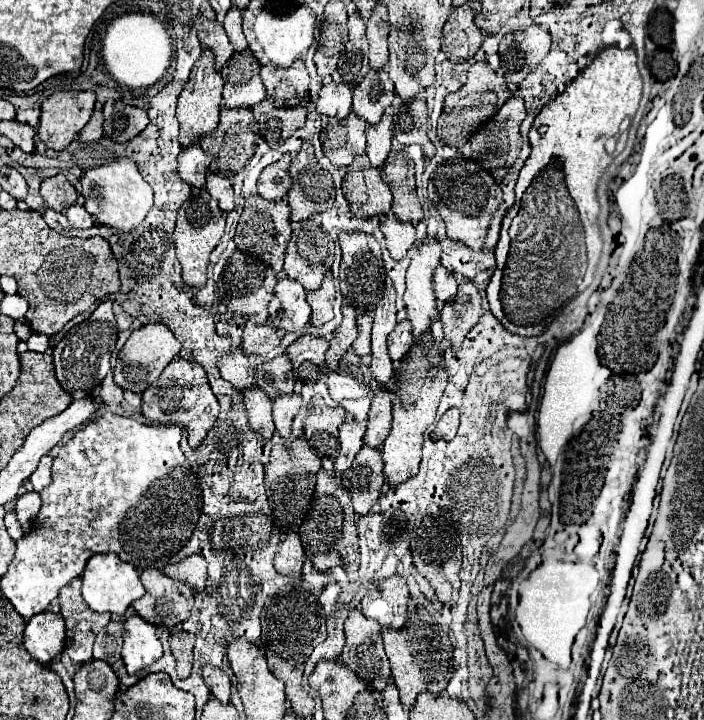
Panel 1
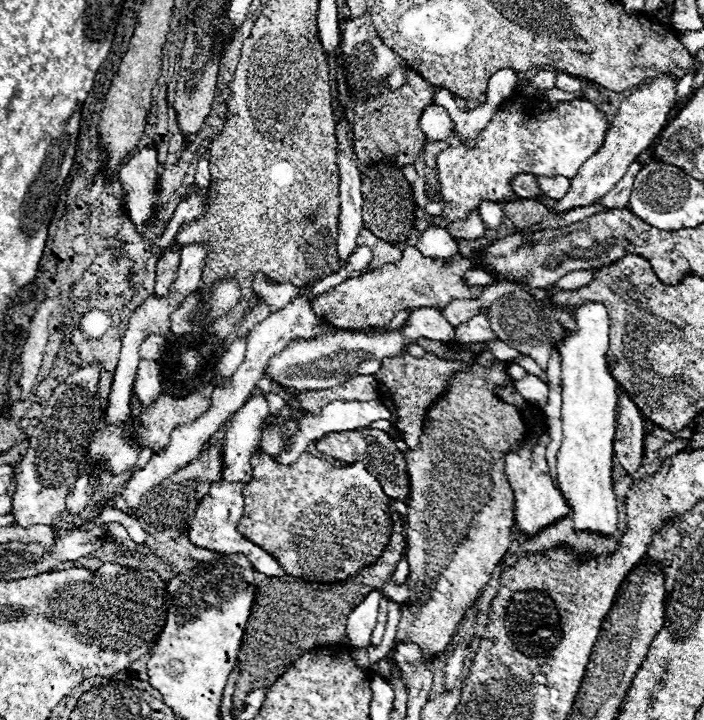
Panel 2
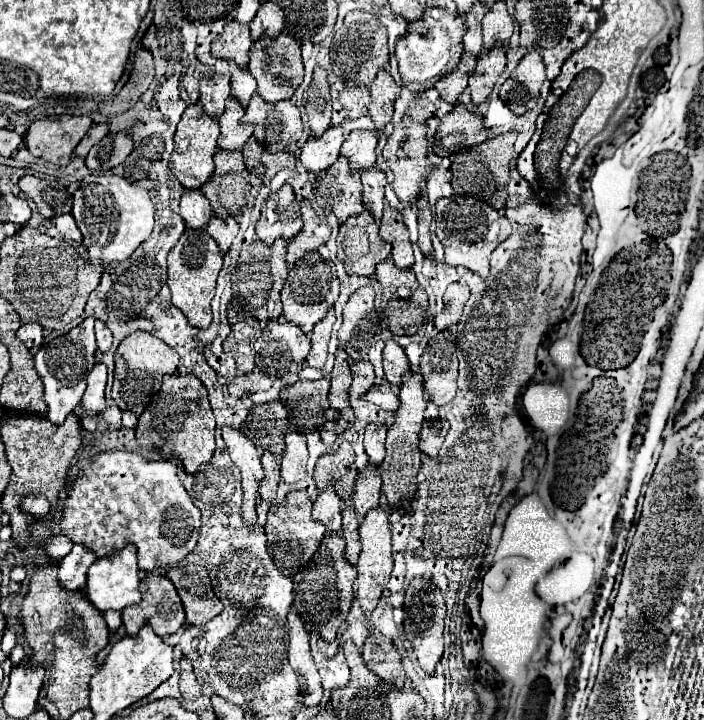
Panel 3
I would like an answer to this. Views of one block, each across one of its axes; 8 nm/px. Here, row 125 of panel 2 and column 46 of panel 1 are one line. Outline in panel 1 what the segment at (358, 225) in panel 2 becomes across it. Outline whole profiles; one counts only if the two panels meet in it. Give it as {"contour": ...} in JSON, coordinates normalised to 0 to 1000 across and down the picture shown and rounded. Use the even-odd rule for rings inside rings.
{"contour":[[[48,461],[48,464],[37,472],[37,481],[40,481],[40,486],[45,486],[45,489],[65,489],[65,483],[68,483],[68,467]]]}

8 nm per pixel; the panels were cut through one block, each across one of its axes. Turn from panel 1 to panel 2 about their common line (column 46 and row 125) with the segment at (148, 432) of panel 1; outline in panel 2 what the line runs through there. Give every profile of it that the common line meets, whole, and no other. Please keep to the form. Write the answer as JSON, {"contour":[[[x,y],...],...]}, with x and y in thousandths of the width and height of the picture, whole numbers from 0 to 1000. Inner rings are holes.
{"contour":[[[730,128],[707,147],[702,167],[679,183],[673,203],[651,194],[622,211],[619,247],[625,256],[625,275],[631,281],[625,300],[639,308],[659,306],[662,297],[676,292],[685,278],[736,278],[736,269],[727,264],[727,247],[733,242],[815,247],[821,233],[852,208],[861,181],[864,169],[858,158],[838,139],[776,142],[761,133],[747,136],[739,128]]]}

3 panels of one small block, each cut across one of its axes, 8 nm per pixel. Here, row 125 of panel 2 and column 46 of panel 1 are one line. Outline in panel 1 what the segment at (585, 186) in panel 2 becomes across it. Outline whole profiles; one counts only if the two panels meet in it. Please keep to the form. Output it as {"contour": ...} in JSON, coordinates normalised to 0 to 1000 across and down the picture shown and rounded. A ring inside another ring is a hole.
{"contour":[[[68,847],[45,856],[37,867],[34,900],[60,925],[68,925],[91,903],[91,889],[91,861]]]}

